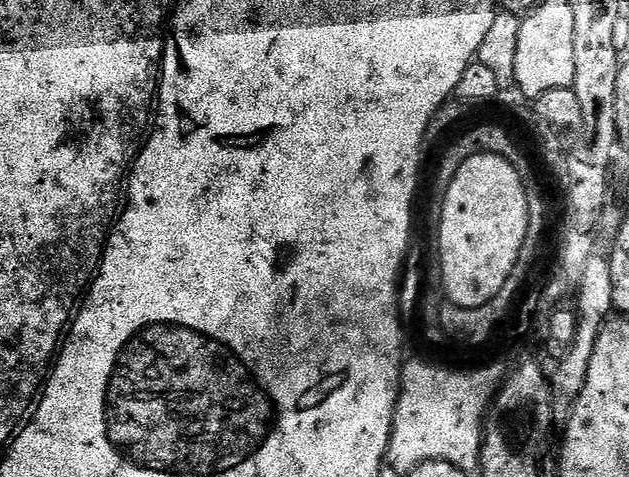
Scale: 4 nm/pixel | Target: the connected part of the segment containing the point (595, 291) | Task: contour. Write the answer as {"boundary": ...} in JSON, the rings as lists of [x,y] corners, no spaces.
{"boundary":[[[596,254],[585,266],[585,272],[577,281],[579,288],[579,306],[577,305],[578,324],[576,336],[567,348],[567,352],[557,360],[555,372],[550,373],[551,406],[555,412],[554,419],[566,421],[575,409],[577,398],[585,388],[585,378],[589,376],[589,358],[593,358],[593,346],[597,346],[599,329],[607,323],[613,312],[613,282],[611,281],[611,265],[602,255]]]}

